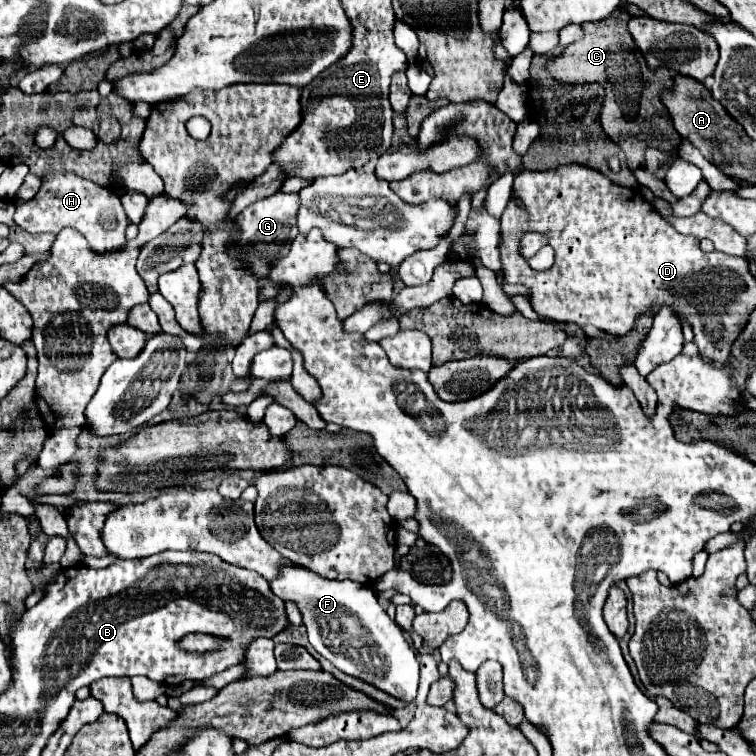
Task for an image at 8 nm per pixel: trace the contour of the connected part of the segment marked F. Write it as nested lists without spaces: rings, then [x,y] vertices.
[[[290,565],[280,569],[280,577],[272,581],[270,587],[280,599],[298,603],[308,629],[308,641],[336,669],[362,679],[404,703],[416,699],[420,673],[416,653],[398,625],[380,607],[368,585],[358,585],[354,581],[328,581],[310,569]]]

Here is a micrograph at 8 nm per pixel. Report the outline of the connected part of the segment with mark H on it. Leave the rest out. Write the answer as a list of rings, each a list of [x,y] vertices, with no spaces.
[[[46,171],[34,199],[16,205],[14,221],[28,233],[52,231],[57,235],[64,227],[74,227],[88,239],[88,243],[96,251],[112,251],[122,247],[126,243],[124,231],[130,223],[122,209],[120,197],[112,189],[100,187],[94,181],[78,177],[72,171]]]

